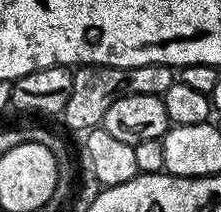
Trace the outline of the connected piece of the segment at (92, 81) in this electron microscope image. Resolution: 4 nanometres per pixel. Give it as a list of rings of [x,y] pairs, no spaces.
[[[154,63],[153,65],[137,65],[136,67],[100,67],[98,65],[79,65],[76,66],[73,71],[73,93],[69,93],[69,101],[65,101],[65,109],[61,112],[61,120],[63,119],[64,125],[67,126],[69,130],[79,131],[78,133],[86,133],[102,124],[105,112],[109,110],[109,105],[113,105],[113,101],[117,101],[126,95],[157,95],[162,97],[165,93],[165,89],[169,89],[169,85],[173,85],[176,82],[176,72],[172,70],[172,68],[161,65],[160,63]]]

